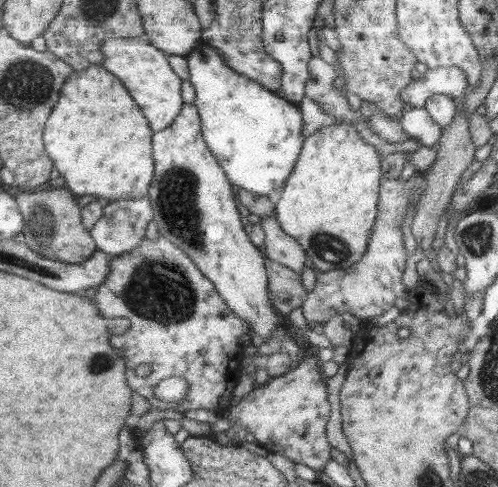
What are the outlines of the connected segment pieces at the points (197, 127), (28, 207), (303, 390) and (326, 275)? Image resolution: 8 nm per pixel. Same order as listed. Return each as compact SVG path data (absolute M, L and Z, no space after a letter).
M183 103L172 124L164 130L153 132L151 139L155 173L147 197L152 207L153 223L158 229L159 236L167 238L184 252L184 255L190 257L198 270L214 284L218 295L222 297L222 301L228 305L230 311L238 319L244 319L248 323L250 331L254 331L264 341L270 340L271 336L276 337L277 332L288 325L285 318L279 316L278 312L272 308L268 298L268 280L264 268L266 257L261 248L250 242L242 226L240 213L236 209L238 202L235 195L236 188L228 180L216 157L204 142L201 120L195 105Z
M45 186L46 190L30 190L30 191L21 191L16 190L13 194L16 199L18 208L23 216L23 227L21 232L24 234L24 244L32 251L39 253L44 258L50 258L52 261L62 261L69 264L81 264L86 261L98 248L97 244L94 242L94 239L91 237L91 234L88 230L84 228L83 222L81 221L81 209L78 207L78 197L70 192L68 189L64 188L54 188L50 190L48 186Z
M305 345L306 353L300 364L286 374L270 378L246 394L234 408L220 416L229 420L235 430L247 428L268 452L282 453L298 464L322 471L332 459L327 439L327 422L331 413L326 382L316 356L316 347Z
M429 169L416 171L408 180L402 180L400 176L393 179L384 179L380 181L379 199L378 199L378 216L376 217L366 253L361 260L356 262L352 267L346 269L332 270L330 272L316 271L316 286L314 290L307 292L305 303L302 304L302 311L306 317L307 323L326 323L334 315L343 315L344 312L350 312L361 319L363 323L371 323L380 315L384 315L386 311L394 307L394 302L398 298L407 299L408 289L402 281L402 275L405 271L406 261L408 260L408 252L404 248L404 235L400 229L402 220L406 216L406 211L409 208L409 198L412 188L419 186L419 189L426 190L427 176Z

